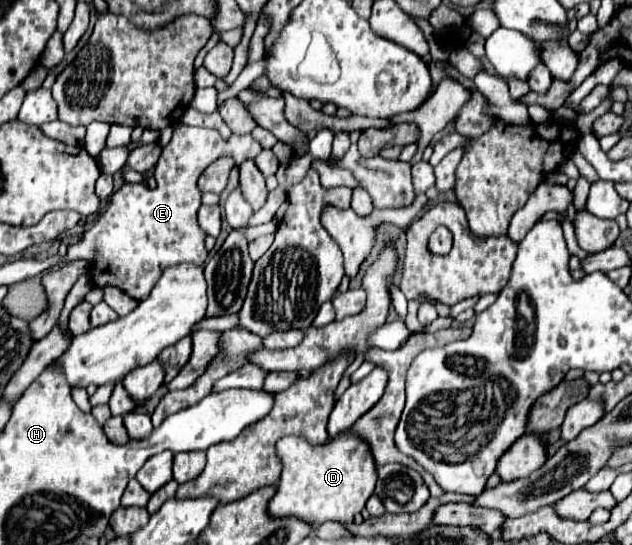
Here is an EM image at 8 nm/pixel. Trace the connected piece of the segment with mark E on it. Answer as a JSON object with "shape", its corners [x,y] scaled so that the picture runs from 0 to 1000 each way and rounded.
{"shape":[[[278,222],[272,233],[272,255],[259,270],[244,314],[247,343],[237,347],[225,336],[196,336],[174,361],[174,376],[158,391],[155,406],[133,428],[133,439],[117,446],[101,475],[101,483],[117,475],[146,479],[146,516],[152,523],[184,523],[218,552],[234,545],[259,490],[285,483],[323,486],[326,479],[326,428],[310,409],[316,380],[316,347],[310,332],[316,317],[348,284],[367,288],[380,303],[415,277],[415,266],[405,262],[397,246],[383,251],[367,246],[362,255],[351,255],[348,240],[329,233],[301,233],[288,222]]]}

